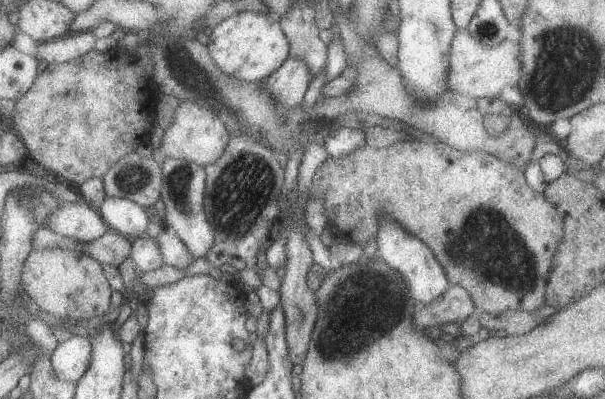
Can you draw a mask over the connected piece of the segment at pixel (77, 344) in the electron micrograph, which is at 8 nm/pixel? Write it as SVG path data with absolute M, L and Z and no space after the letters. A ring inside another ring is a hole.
M77 332L59 343L52 356L55 372L61 380L78 383L90 370L94 344L86 333Z

